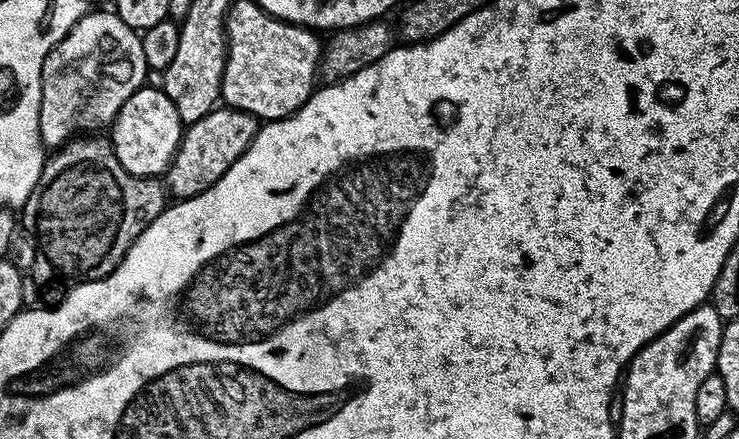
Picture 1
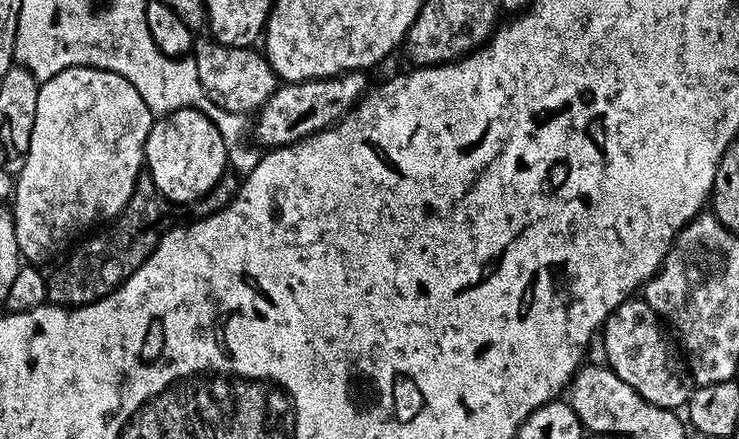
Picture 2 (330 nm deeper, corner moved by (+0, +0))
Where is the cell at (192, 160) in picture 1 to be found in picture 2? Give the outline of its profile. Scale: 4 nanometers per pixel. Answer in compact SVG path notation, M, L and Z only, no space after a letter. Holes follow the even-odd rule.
M363 71L359 72L345 72L343 76L327 76L326 78L322 78L321 80L303 80L302 82L298 82L297 84L290 84L287 82L281 83L279 88L277 88L276 92L273 93L270 99L268 99L264 105L259 108L258 117L260 117L260 121L257 124L254 124L254 130L256 126L256 136L261 140L265 145L263 146L265 149L271 150L273 148L284 148L287 144L297 144L300 140L305 140L307 136L312 136L316 132L321 132L324 128L331 128L332 125L337 124L337 122L342 119L342 117L347 116L349 112L355 108L356 103L360 101L360 97L364 95L365 92L368 91L370 87L370 81L367 80L365 73Z

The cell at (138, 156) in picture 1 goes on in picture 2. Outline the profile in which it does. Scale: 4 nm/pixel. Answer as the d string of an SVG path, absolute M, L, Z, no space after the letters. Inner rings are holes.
M180 108L153 119L144 147L144 162L160 195L176 204L188 204L206 195L223 178L224 168L229 167L222 134L196 108Z

